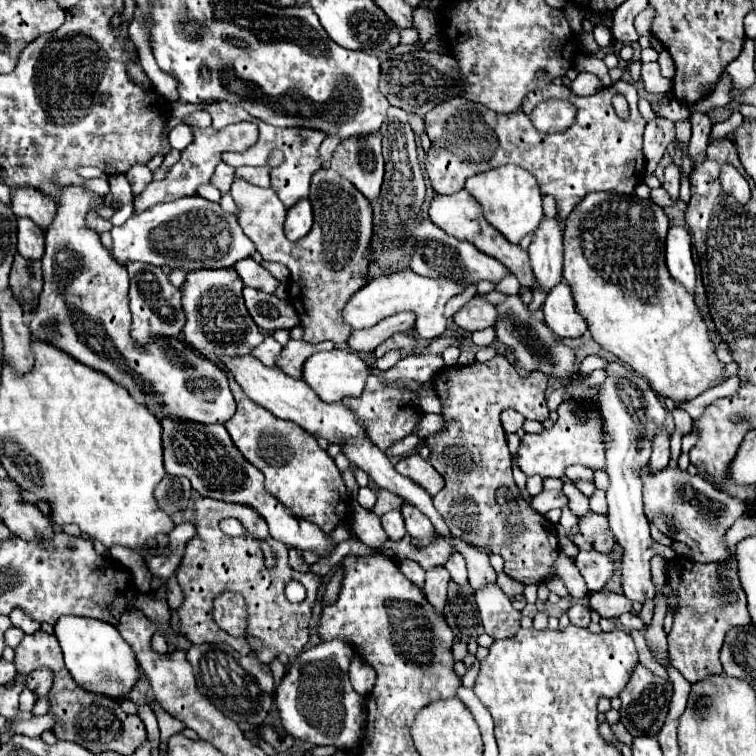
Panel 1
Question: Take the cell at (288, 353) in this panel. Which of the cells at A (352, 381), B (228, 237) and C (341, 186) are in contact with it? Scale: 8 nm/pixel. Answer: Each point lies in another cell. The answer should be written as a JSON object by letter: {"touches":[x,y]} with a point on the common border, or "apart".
{"A":{"touches":[310,356]},"B":"apart","C":{"touches":[319,342]}}

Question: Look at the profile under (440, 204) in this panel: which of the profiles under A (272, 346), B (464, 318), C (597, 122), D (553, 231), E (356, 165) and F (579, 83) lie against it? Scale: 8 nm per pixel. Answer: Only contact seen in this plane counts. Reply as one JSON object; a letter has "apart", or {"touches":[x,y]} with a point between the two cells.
{"A":"apart","B":"apart","C":{"touches":[451,193]},"D":{"touches":[532,268]},"E":"apart","F":"apart"}

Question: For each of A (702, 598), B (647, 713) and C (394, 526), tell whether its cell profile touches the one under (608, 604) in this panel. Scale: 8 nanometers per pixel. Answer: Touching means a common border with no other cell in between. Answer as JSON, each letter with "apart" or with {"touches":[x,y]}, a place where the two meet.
{"A":"apart","B":"apart","C":"apart"}

